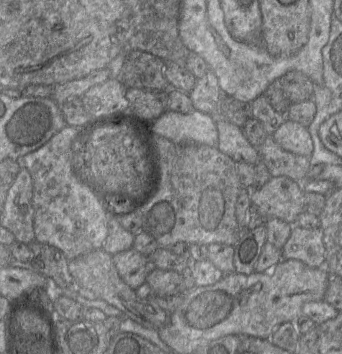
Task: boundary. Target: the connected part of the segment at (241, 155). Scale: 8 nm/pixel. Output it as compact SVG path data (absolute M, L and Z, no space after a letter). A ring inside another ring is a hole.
M218 109L216 114L209 115L214 118L218 130L217 148L235 162L256 165L261 159L259 149L250 144L242 128L222 118Z

